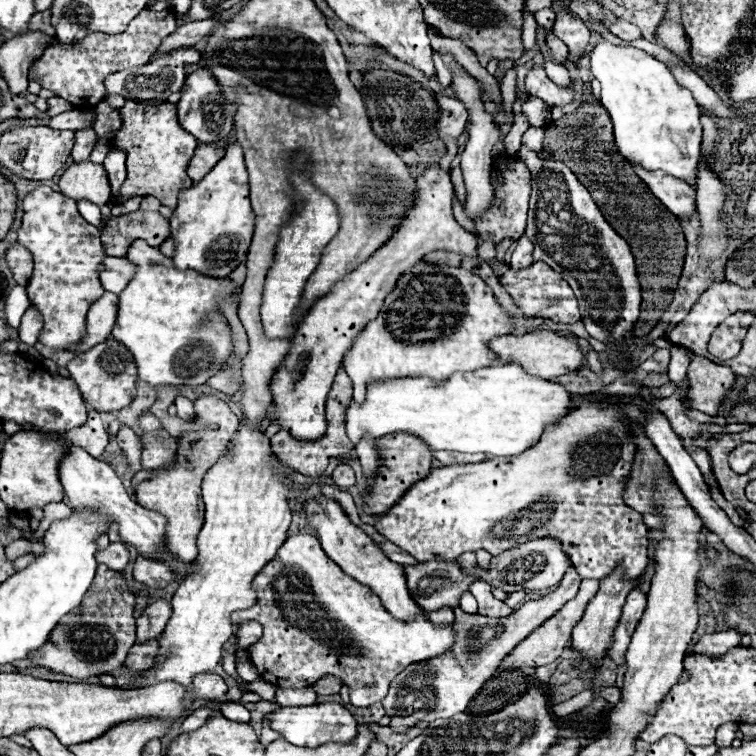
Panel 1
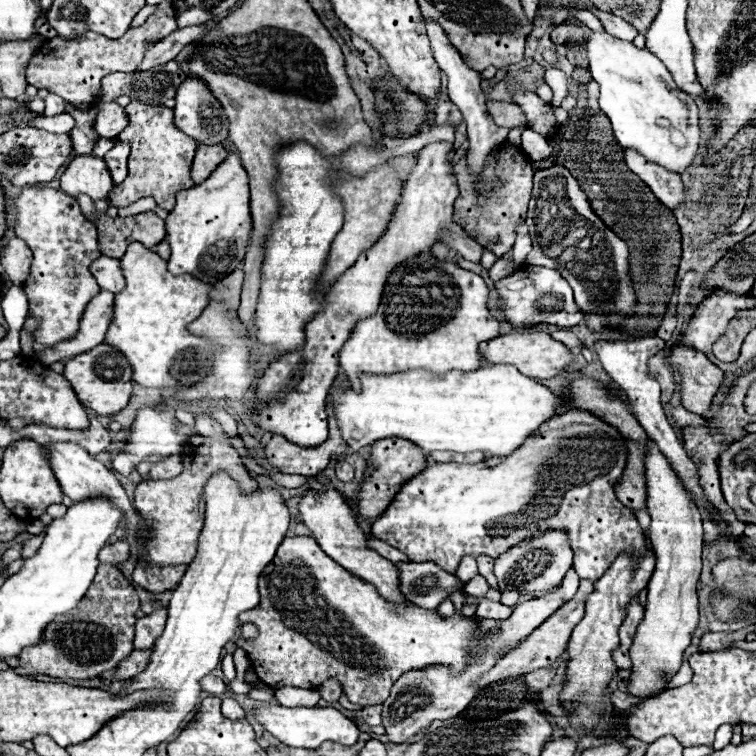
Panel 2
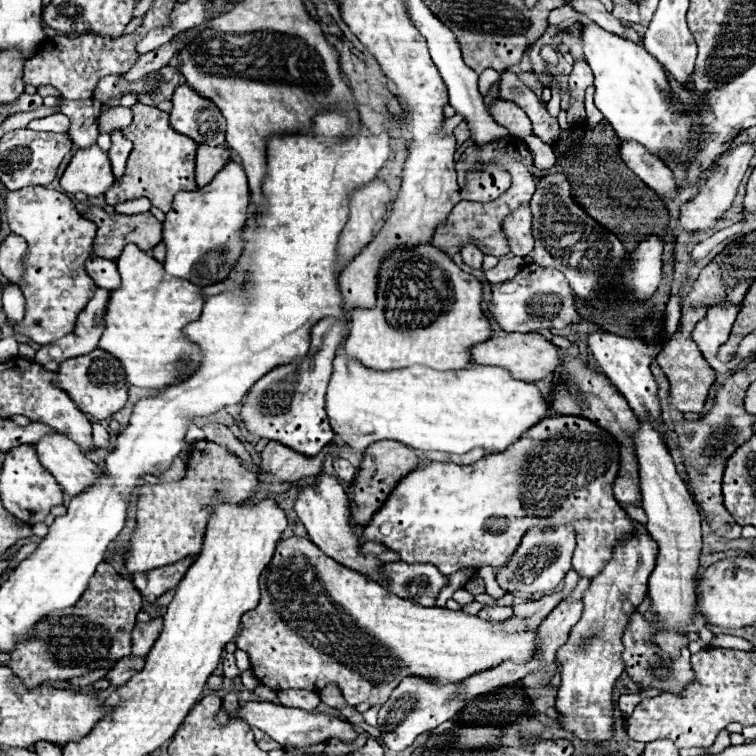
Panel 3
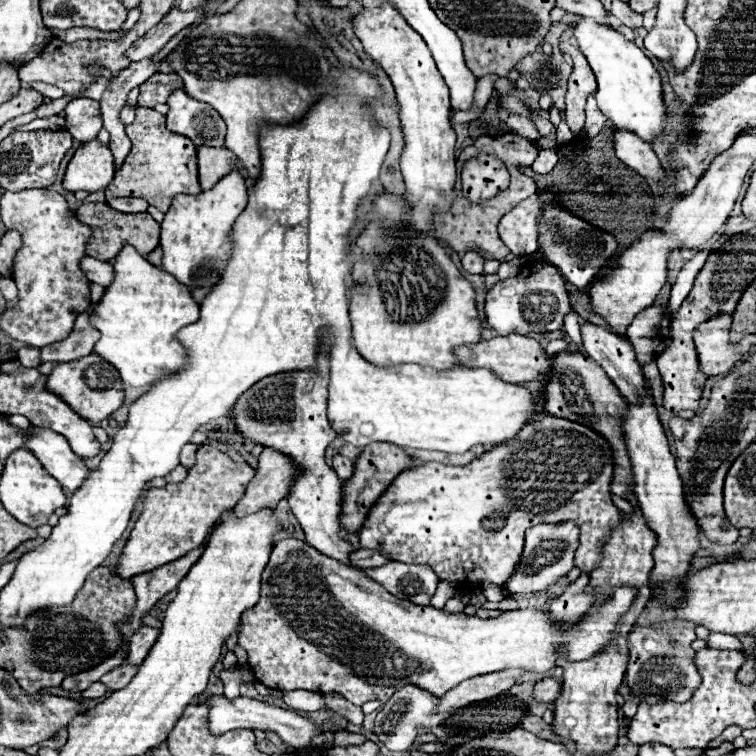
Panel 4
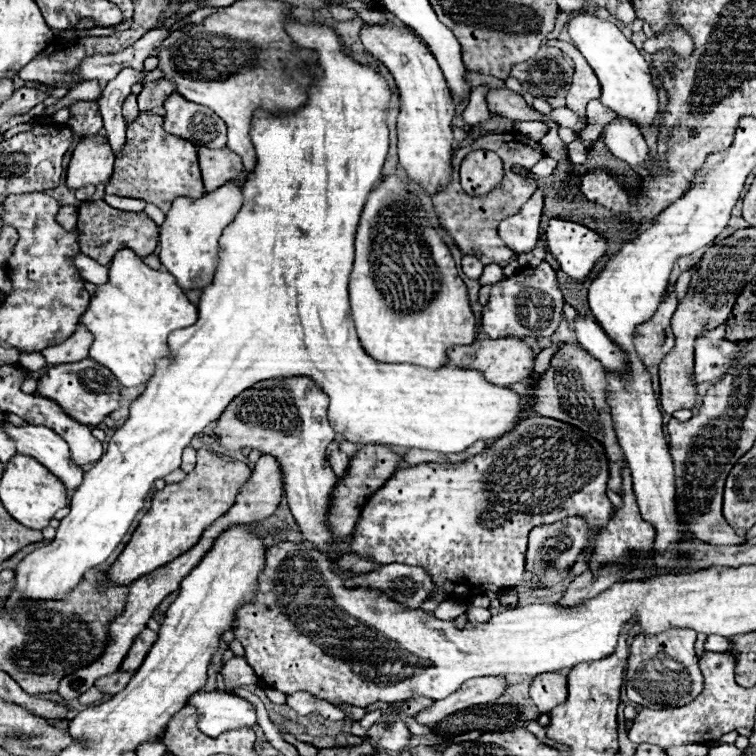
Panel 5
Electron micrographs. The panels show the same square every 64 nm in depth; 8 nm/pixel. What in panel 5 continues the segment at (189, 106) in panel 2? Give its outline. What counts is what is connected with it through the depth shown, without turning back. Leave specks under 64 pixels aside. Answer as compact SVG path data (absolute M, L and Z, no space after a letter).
M180 94L168 96L164 102L164 130L172 136L192 142L194 146L224 148L226 146L226 124L206 106L192 104Z

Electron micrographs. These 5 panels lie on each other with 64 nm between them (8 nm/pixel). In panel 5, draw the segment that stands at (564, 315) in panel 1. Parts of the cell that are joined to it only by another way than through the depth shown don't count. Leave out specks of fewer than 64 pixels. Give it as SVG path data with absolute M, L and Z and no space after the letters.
M542 262L536 268L524 266L512 278L506 278L492 286L490 302L482 310L480 332L490 338L548 338L560 324L562 314L562 292L556 282L556 274L548 262Z

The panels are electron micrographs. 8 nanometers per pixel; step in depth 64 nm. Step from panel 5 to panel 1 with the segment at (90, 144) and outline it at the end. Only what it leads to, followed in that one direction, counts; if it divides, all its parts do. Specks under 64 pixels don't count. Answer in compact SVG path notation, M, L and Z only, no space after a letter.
M84 160L72 164L60 178L60 192L74 200L90 200L98 206L110 202L110 182L102 164Z

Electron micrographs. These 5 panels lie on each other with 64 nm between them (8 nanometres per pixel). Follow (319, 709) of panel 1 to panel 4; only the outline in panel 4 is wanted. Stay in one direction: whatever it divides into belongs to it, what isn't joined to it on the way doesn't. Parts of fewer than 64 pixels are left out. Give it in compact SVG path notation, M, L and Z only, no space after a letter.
M214 694L214 696L198 696L196 704L206 704L210 708L210 712L208 712L208 728L210 728L210 732L214 736L224 734L228 730L236 730L236 728L248 728L248 730L254 730L254 728L266 730L268 728L268 730L276 732L290 746L300 748L304 744L310 744L310 740L320 734L316 730L316 724L312 724L308 718L302 718L296 712L288 712L288 710L282 710L278 706L270 706L266 702L258 702L254 698L238 696L234 700L228 700L226 696L216 696Z

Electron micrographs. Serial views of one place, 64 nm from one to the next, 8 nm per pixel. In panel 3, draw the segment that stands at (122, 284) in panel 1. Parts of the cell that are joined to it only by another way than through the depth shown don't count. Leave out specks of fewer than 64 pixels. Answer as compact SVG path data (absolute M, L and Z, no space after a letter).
M90 256L86 262L86 272L96 282L96 286L100 286L100 288L114 290L120 286L120 276L118 276L114 260Z

